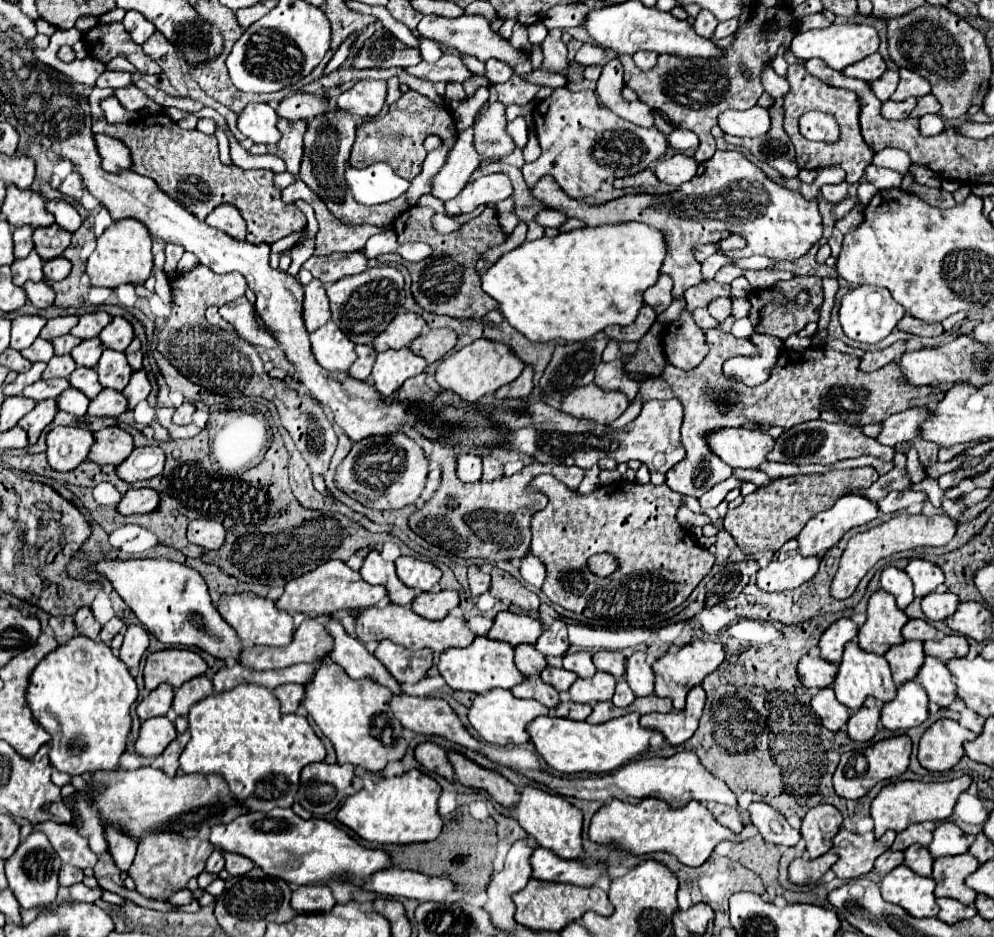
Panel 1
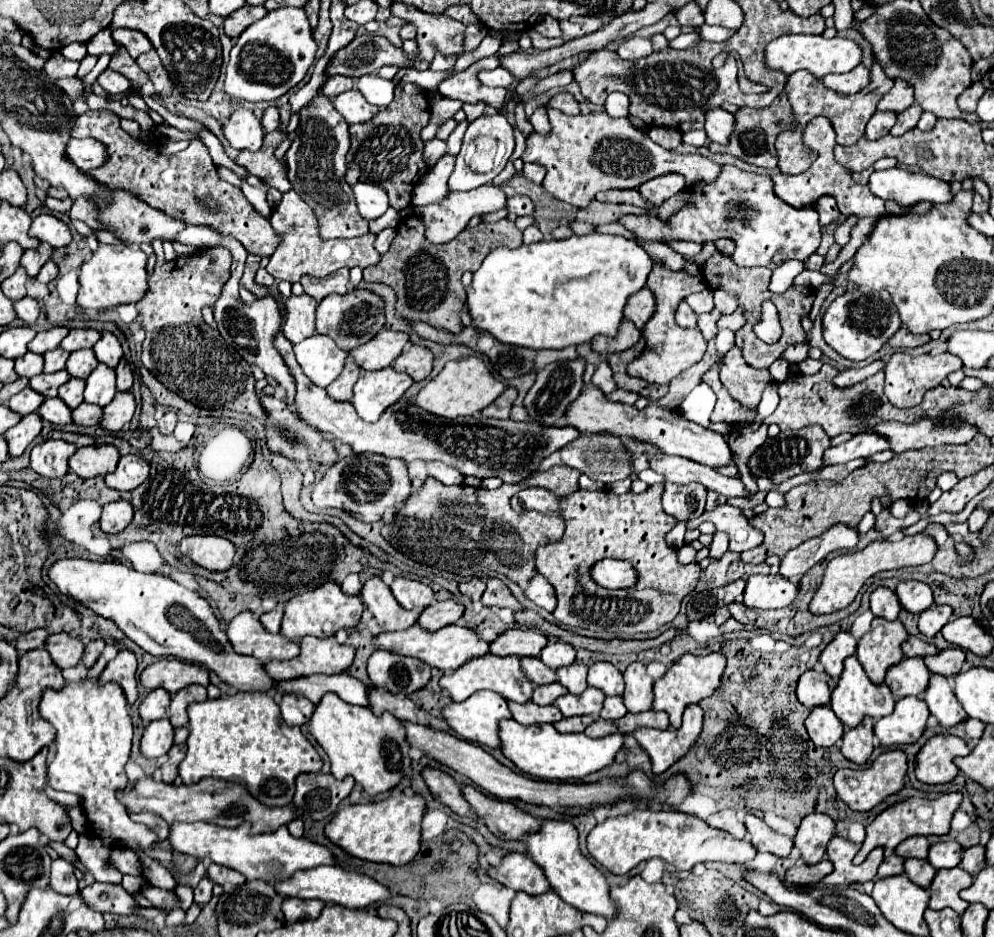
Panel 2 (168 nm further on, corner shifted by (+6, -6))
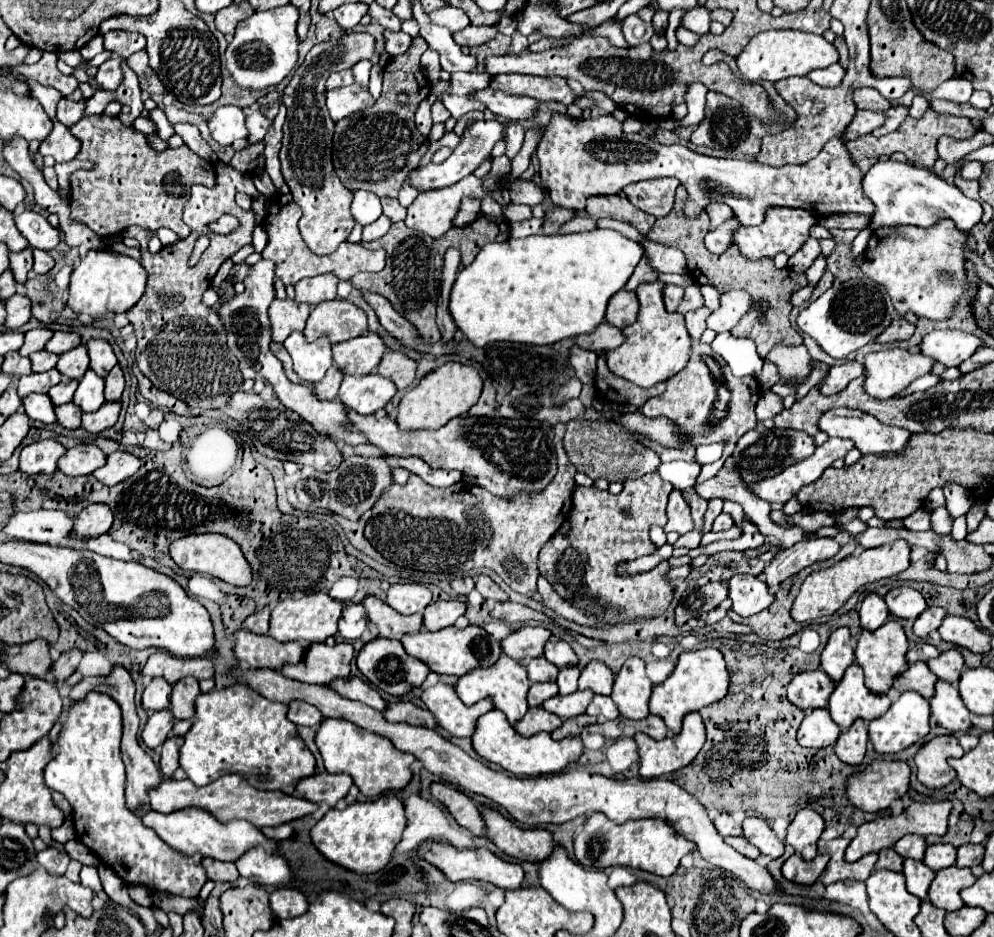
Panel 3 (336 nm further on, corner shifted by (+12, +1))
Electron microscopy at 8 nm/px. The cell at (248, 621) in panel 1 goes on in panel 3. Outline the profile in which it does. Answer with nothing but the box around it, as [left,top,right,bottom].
[234,628,304,670]

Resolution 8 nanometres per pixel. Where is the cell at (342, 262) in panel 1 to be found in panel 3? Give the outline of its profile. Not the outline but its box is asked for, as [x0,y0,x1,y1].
[294,274,338,306]

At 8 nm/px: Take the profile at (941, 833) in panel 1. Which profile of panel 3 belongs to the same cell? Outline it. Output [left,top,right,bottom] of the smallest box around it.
[924,844,956,870]

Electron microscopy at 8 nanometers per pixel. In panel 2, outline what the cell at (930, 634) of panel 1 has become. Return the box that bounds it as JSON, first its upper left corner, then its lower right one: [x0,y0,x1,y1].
[902,637,938,657]

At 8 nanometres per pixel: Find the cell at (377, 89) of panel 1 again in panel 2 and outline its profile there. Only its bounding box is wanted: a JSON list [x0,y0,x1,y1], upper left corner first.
[332,89,378,125]

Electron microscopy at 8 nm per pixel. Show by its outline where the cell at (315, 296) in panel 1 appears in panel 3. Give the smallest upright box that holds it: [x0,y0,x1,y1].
[270,298,310,342]

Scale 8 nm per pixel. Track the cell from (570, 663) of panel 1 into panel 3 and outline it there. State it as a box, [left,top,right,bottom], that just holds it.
[556,666,580,694]

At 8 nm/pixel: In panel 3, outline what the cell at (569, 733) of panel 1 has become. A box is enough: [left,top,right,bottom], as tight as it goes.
[472,710,584,776]

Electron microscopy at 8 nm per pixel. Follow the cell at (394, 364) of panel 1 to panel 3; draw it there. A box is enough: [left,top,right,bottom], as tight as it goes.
[338,372,396,414]

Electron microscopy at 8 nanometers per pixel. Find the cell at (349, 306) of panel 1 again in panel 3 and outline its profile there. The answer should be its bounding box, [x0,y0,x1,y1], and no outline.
[304,298,368,344]

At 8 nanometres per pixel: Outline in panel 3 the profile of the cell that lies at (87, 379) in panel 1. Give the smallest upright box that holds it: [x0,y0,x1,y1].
[48,378,78,406]

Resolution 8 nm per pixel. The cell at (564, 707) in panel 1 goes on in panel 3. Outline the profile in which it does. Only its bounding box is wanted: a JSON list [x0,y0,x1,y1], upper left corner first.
[552,714,598,740]

